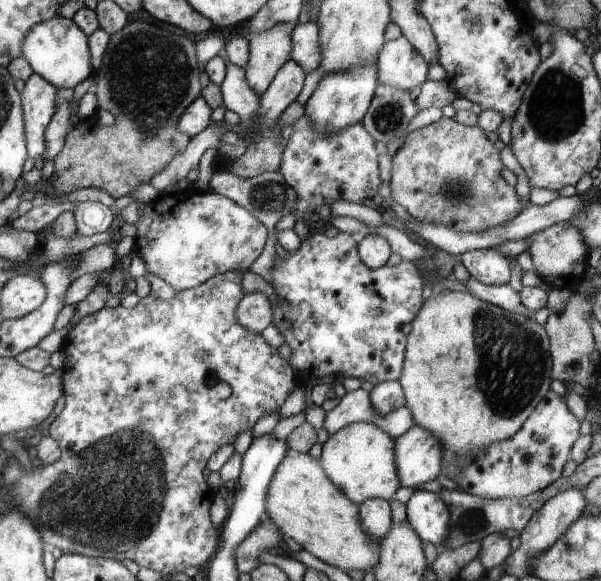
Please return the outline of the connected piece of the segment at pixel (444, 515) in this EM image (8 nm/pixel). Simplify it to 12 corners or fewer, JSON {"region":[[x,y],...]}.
{"region":[[415,490],[406,517],[422,540],[442,546],[449,507],[439,494]]}

